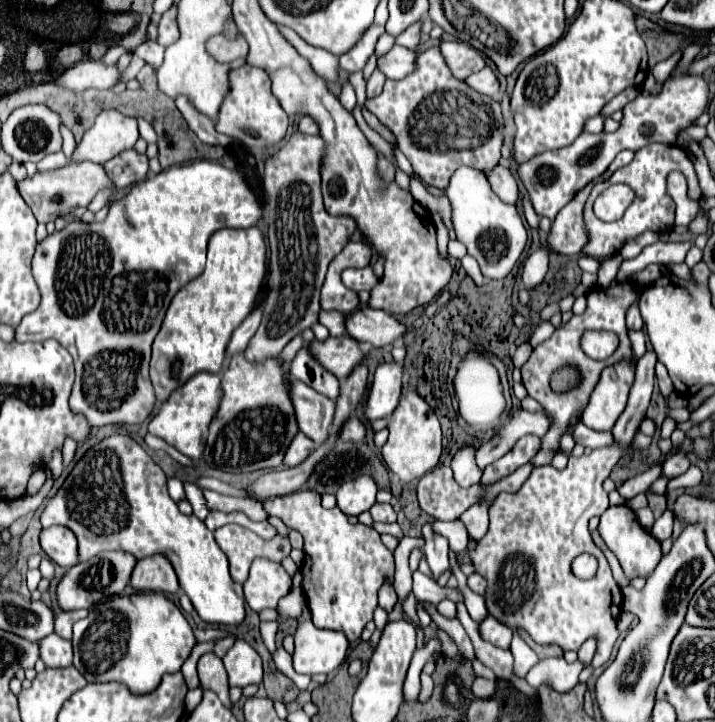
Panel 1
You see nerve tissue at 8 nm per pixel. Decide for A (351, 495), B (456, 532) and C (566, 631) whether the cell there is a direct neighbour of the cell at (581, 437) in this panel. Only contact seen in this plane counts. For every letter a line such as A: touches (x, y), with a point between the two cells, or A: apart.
A: apart
B: apart
C: touches (608, 444)

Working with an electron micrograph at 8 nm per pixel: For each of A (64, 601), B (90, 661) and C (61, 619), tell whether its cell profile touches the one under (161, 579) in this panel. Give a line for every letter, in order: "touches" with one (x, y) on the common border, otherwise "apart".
A: touches (132, 571)
B: touches (154, 590)
C: apart

